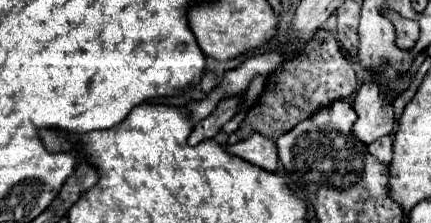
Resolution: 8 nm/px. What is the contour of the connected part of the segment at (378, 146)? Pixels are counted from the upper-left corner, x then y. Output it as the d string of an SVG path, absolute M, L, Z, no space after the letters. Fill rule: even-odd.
M386 135L386 137L370 143L370 145L368 145L368 151L370 151L380 163L388 165L390 159L392 159L392 137Z

